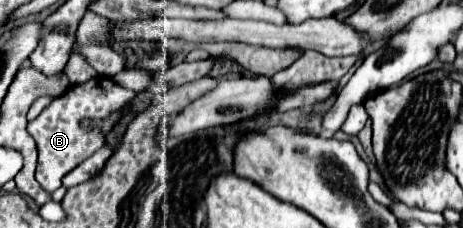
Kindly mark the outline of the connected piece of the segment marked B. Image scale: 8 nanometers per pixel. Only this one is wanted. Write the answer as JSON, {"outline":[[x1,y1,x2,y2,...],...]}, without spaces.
{"outline":[[95,76,79,86,71,86,65,94,57,96,35,120,27,124,27,132,37,142,39,160,37,160,37,182,47,190,53,192,61,186,61,178,79,166,85,158,95,154,103,144,105,138,99,132,87,132,81,128,83,118,107,118,111,112,119,110,121,106,129,104,135,98,133,90,127,90,113,82,107,76]]}

